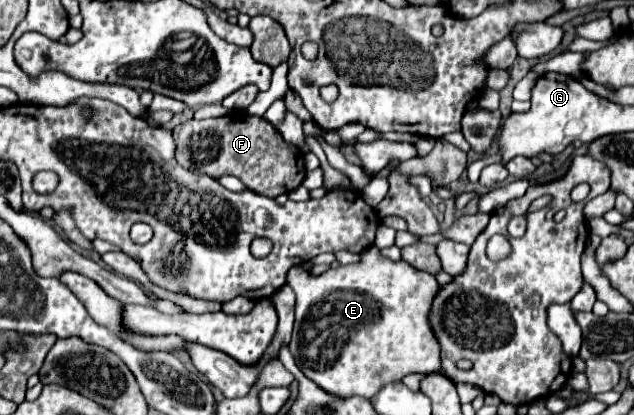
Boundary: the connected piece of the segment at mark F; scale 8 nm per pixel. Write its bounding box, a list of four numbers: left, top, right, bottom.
[173,115,305,197]

